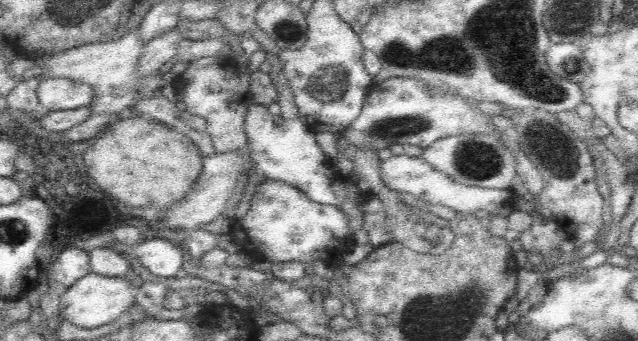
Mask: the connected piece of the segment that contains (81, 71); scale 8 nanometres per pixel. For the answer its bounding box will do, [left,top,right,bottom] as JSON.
[40,28,146,115]

